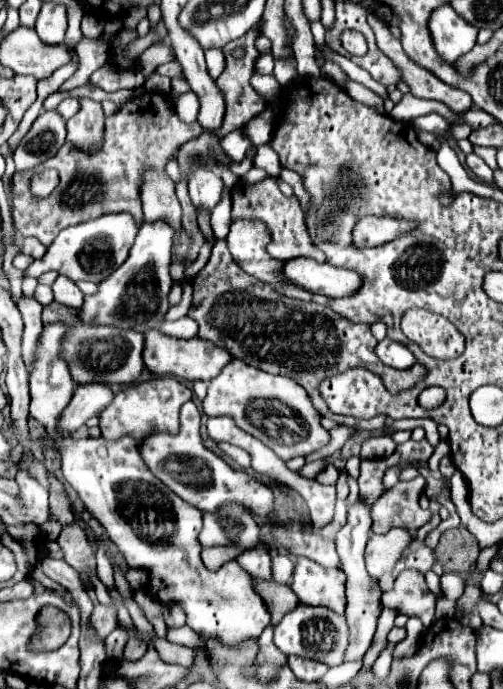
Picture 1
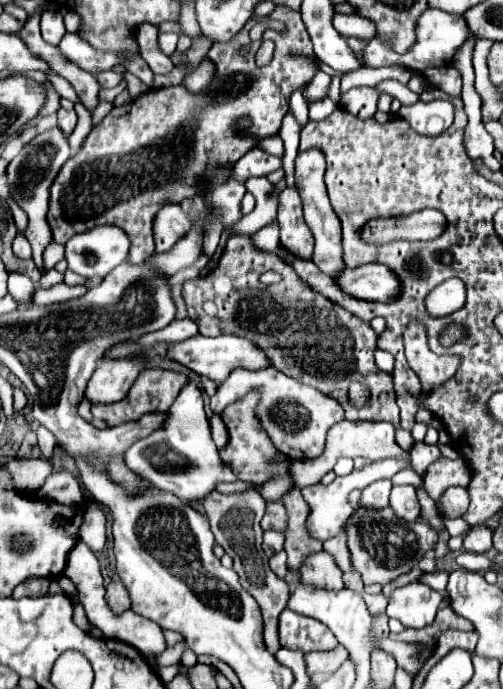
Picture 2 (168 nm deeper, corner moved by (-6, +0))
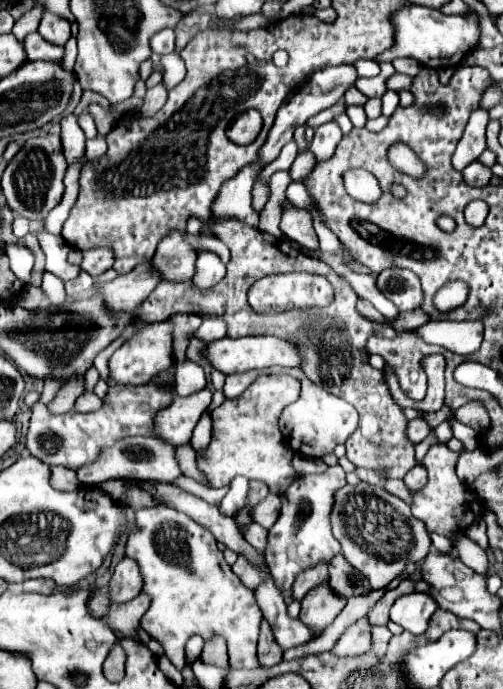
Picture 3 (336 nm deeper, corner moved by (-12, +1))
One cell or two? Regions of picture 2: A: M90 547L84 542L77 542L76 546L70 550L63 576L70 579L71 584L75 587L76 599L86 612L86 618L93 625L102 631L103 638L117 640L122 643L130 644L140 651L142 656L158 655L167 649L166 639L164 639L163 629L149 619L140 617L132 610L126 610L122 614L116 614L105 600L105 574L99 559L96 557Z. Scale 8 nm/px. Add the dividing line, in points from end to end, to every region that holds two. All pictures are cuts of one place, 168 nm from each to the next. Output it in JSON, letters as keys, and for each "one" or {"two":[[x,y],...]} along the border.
{"A":"one"}

